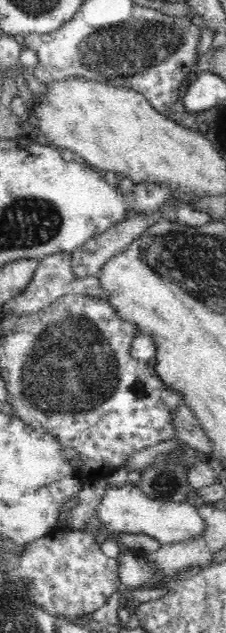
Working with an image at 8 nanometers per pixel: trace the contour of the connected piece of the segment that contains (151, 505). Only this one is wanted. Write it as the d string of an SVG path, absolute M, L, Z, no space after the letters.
M125 481L123 487L110 487L101 497L101 503L97 505L98 518L101 525L104 525L109 533L129 533L129 534L144 534L153 537L163 545L169 543L177 543L177 541L195 540L201 538L206 531L205 521L199 515L198 508L185 501L157 501L149 499L135 484L132 486L128 481Z

